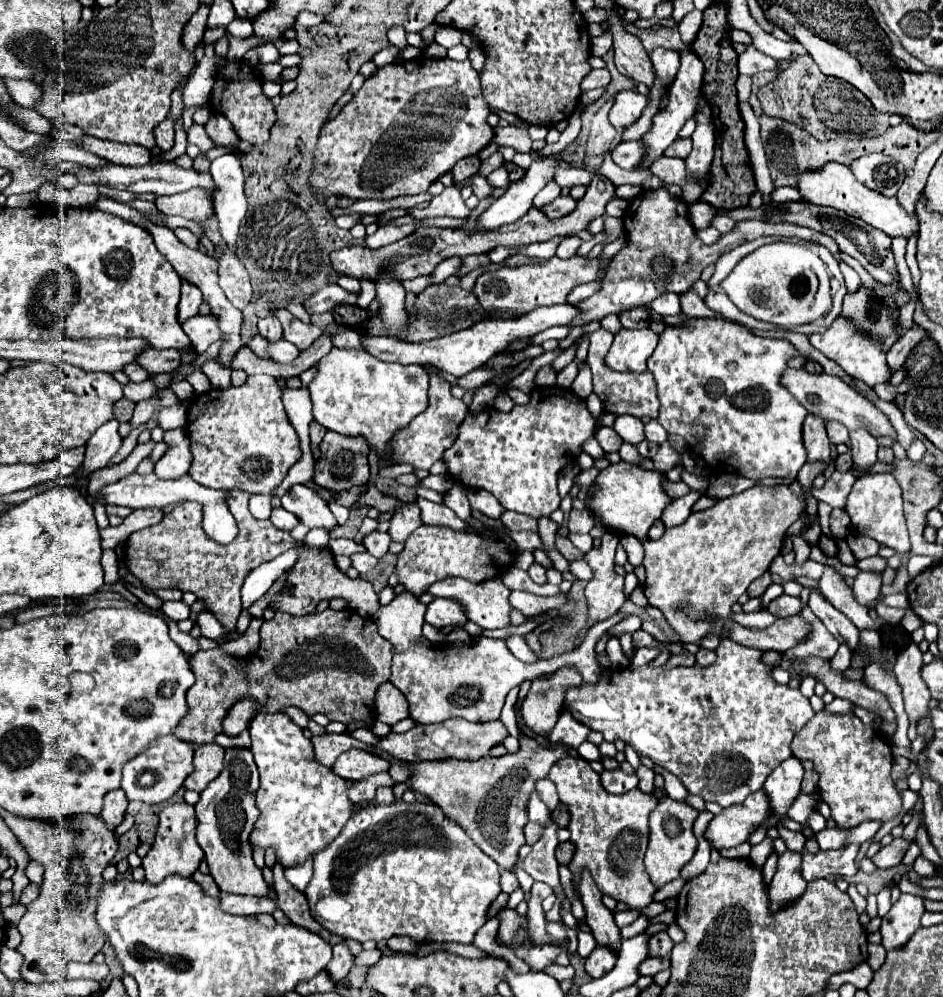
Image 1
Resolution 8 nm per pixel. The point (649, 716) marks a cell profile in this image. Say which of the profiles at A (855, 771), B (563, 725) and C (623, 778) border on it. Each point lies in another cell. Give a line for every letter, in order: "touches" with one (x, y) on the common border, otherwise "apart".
A: touches (798, 732)
B: touches (577, 718)
C: apart

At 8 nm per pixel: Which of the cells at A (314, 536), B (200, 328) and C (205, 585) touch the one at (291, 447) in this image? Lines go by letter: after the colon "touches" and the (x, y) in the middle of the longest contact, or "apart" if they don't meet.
A: apart
B: apart
C: touches (241, 490)

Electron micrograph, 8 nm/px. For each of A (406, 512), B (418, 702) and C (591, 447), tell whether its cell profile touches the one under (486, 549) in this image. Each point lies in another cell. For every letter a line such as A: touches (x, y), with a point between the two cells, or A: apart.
A: touches (412, 532)
B: touches (411, 592)
C: apart

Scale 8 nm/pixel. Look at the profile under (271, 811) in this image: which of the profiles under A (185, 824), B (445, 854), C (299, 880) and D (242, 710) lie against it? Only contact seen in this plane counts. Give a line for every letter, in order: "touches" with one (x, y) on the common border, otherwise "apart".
A: apart
B: touches (336, 836)
C: touches (298, 864)
D: touches (251, 720)

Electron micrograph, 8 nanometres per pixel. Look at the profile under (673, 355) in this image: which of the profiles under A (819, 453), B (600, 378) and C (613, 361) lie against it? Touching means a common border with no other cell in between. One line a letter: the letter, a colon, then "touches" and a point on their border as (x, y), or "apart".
A: touches (802, 438)
B: touches (656, 394)
C: touches (652, 352)

